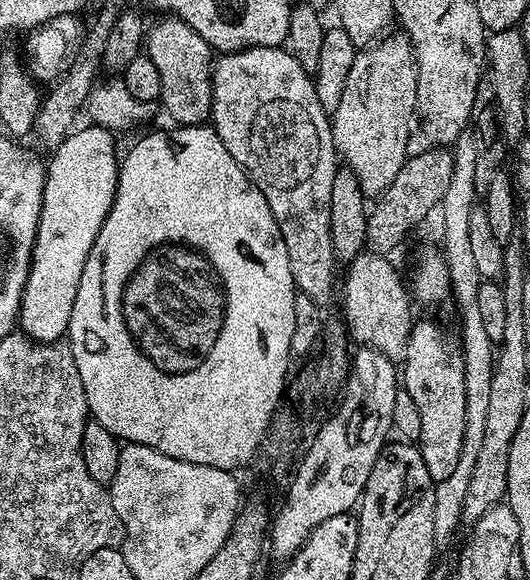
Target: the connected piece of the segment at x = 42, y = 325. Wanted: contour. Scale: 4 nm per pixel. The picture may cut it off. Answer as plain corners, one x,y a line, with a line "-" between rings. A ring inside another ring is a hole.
90,123
84,124
84,129
76,128
68,133
67,138
50,154
49,160
46,162
47,178
45,179
45,187
43,188
43,202
41,203
41,219
37,227
37,235
35,236
35,246
31,252
31,270
29,271
29,279
25,283
25,291
21,299
21,307
19,308
18,328
22,330
26,336
32,341
58,341
66,334
67,324
69,323
69,315
73,315
73,299
77,299
77,287
81,284
81,273
85,271
85,259
89,259
89,251
93,251
93,243
97,239
97,235
101,231
101,223
105,223
105,219
109,215
109,211
113,207
113,199
117,191
117,183
119,182
119,167
121,164
120,154
115,154
115,141
112,130
103,129
99,125

